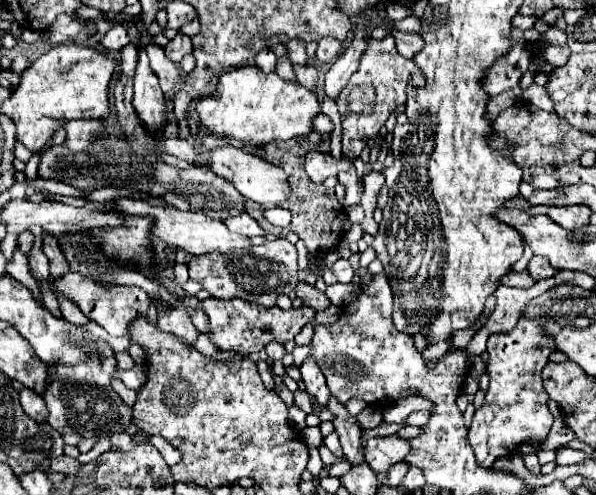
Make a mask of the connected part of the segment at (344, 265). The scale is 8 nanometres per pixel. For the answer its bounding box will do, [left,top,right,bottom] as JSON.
[331,259,353,283]

